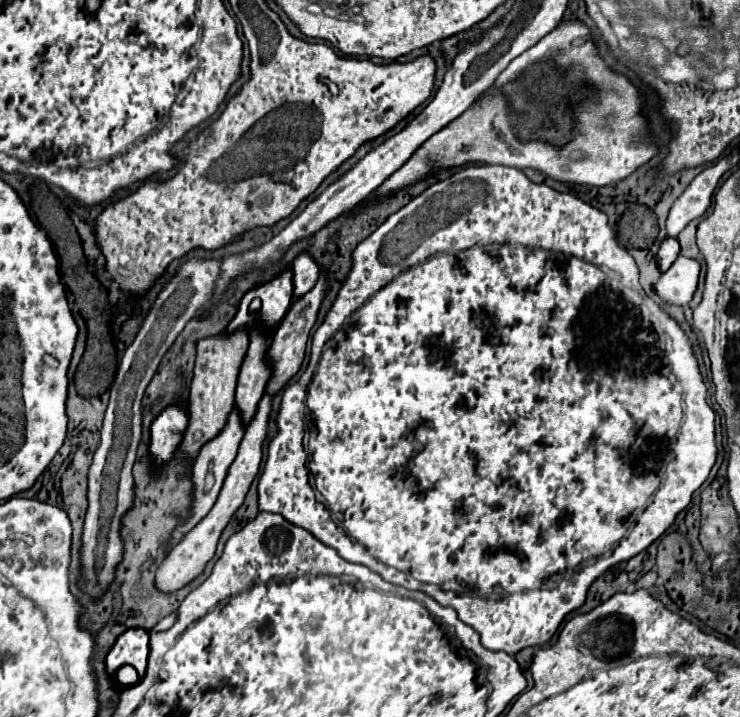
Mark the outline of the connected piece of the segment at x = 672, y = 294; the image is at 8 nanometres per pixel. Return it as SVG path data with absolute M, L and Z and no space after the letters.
M680 255L672 263L672 267L658 279L656 293L664 303L684 307L692 301L692 295L698 287L698 275L700 275L700 263L696 259Z

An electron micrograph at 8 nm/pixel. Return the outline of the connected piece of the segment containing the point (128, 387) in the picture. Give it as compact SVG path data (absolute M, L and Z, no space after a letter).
M224 257L212 259L188 259L176 271L176 275L164 285L146 313L132 345L120 359L116 379L110 387L110 403L106 409L104 425L100 431L100 445L94 453L94 463L88 473L88 513L82 535L82 563L84 583L80 583L92 597L98 597L114 579L114 567L122 559L122 539L118 535L120 517L130 509L134 497L132 465L136 461L136 449L142 437L142 397L152 381L160 359L172 347L176 337L182 333L186 323L210 301L216 281L220 277Z

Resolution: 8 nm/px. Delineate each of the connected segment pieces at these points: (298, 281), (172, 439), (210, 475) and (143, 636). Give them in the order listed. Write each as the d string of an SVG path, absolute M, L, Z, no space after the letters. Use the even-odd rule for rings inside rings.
M302 251L300 255L296 255L292 263L292 271L294 271L294 297L308 293L314 287L320 273L318 263L310 251Z
M168 407L152 423L150 453L158 465L172 459L176 447L182 441L182 433L188 425L188 413L184 407Z
M234 405L232 411L230 411L230 417L226 419L224 429L222 429L214 439L210 439L210 441L200 449L200 453L198 453L198 457L196 457L196 463L194 463L194 505L192 505L192 515L190 515L190 519L188 519L182 527L178 527L178 529L174 531L174 535L172 535L174 545L176 545L176 543L180 541L180 537L184 537L184 533L188 533L188 531L212 509L212 505L216 503L218 491L220 491L222 481L224 481L224 477L226 477L226 473L228 473L228 467L232 465L232 461L234 461L234 457L236 457L236 451L238 451L238 445L240 445L242 437L244 437L244 423L242 423L242 415L238 413L238 407Z
M128 629L118 637L114 647L106 657L108 675L114 677L122 665L132 665L138 671L138 677L144 677L146 661L150 653L150 633L146 629Z

